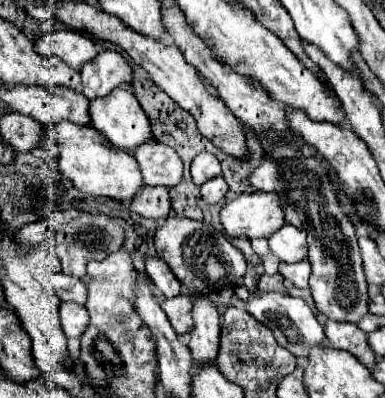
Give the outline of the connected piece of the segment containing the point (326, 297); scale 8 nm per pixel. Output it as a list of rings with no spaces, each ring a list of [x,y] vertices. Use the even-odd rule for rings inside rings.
[[[278,138],[278,146],[252,172],[250,184],[254,190],[276,192],[284,200],[286,222],[308,234],[308,258],[312,262],[310,290],[316,310],[330,320],[356,324],[368,312],[368,284],[352,222],[336,198],[328,168],[318,158],[306,158],[298,146]]]

